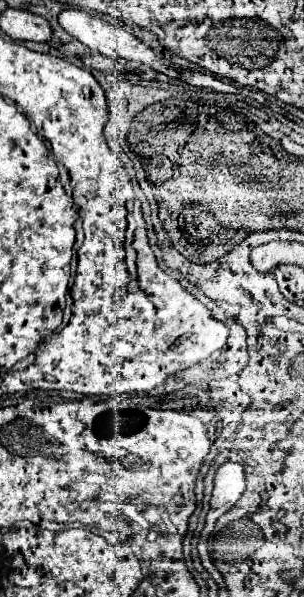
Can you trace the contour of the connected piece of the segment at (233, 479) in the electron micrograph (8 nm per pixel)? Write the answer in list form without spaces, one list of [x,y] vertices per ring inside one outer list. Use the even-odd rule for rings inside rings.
[[[225,462],[215,474],[215,488],[211,498],[211,510],[207,514],[207,524],[201,534],[201,540],[209,540],[211,530],[221,514],[229,512],[235,502],[245,492],[245,468],[239,462]]]

